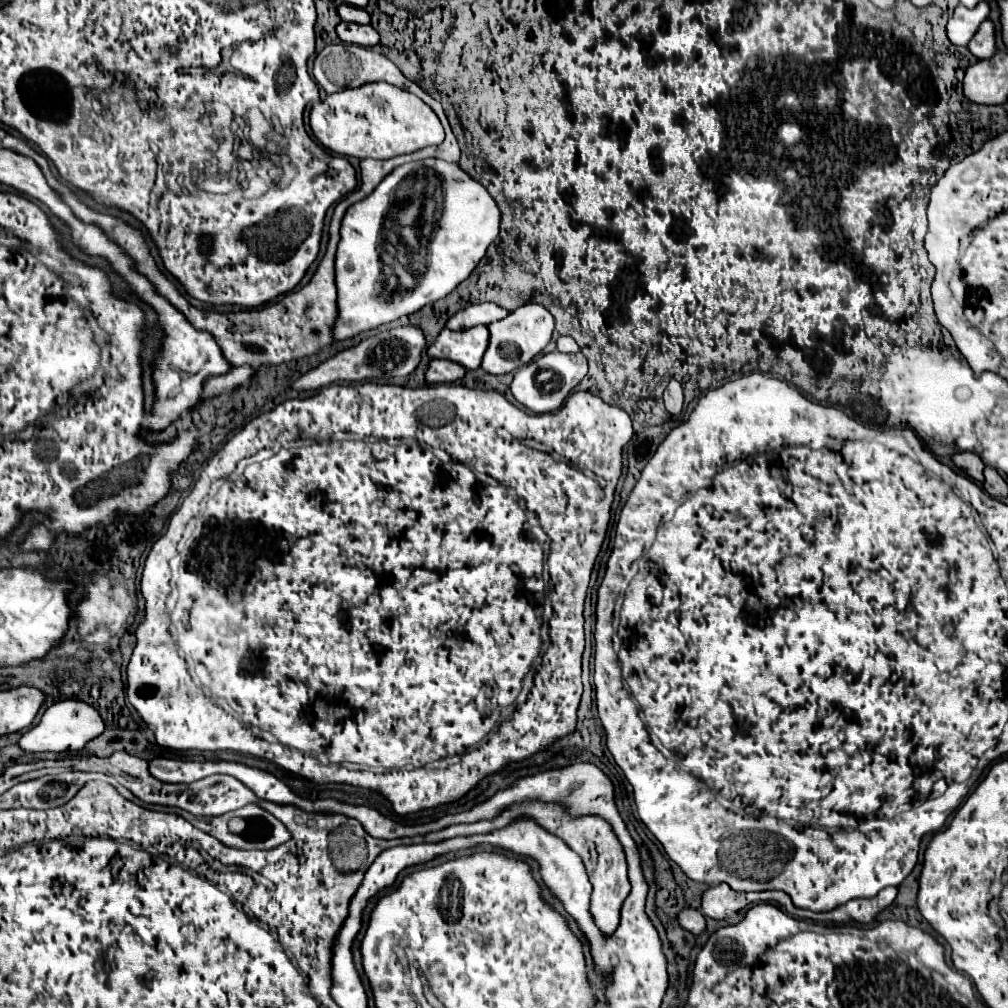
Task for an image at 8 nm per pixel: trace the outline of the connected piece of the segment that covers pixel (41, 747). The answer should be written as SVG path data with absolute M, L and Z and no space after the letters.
M62 700L52 704L40 718L40 722L24 732L18 740L18 746L26 754L40 754L40 752L76 752L82 750L90 740L104 732L104 722L100 714L86 702L80 700Z

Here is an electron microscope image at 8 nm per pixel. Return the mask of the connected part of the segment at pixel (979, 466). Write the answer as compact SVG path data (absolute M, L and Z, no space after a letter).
M958 452L952 456L952 462L956 464L958 470L962 470L966 476L970 476L976 482L982 482L982 470L984 470L984 462L980 460L978 454L974 452Z

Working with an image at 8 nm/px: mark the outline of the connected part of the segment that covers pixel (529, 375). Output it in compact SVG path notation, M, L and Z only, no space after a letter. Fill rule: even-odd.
M550 352L544 354L540 358L536 358L534 362L522 366L520 370L514 372L514 380L510 384L510 390L514 394L514 398L526 406L528 410L536 412L536 414L544 414L544 412L554 412L558 410L564 400L568 398L568 394L578 386L578 382L586 376L588 372L588 362L584 358L584 354L562 354L562 352ZM550 372L552 376L546 382L540 382L540 374Z

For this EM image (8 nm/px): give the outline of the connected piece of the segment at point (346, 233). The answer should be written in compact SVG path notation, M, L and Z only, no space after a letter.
M422 160L422 162L410 162L404 164L400 168L396 168L392 174L388 174L382 184L378 184L378 188L374 188L374 192L370 196L366 196L364 200L352 204L346 210L346 216L342 218L342 228L340 228L340 242L336 248L336 258L334 258L334 268L336 268L336 288L338 288L338 316L334 320L334 324L330 326L332 330L332 338L334 340L346 340L352 338L360 332L366 330L374 330L382 324L394 322L400 316L408 316L416 310L420 310L422 306L436 302L444 296L448 296L462 280L466 280L470 276L470 272L478 266L478 262L482 260L482 256L486 254L486 248L490 246L490 242L498 236L498 224L500 224L500 210L494 202L494 198L486 192L486 188L482 184L478 184L476 180L472 180L464 170L460 170L458 164L448 164L444 160Z

